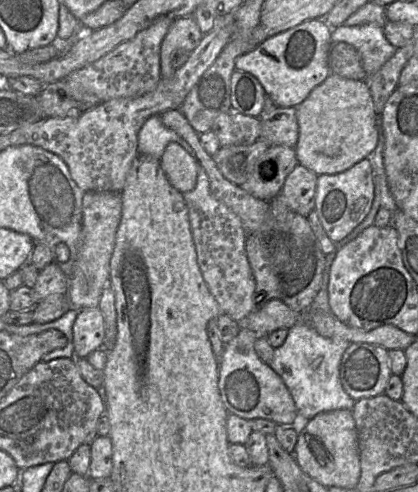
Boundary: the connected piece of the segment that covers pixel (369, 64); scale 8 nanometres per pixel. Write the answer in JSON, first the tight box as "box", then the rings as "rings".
{"box":[332,24,397,76],"rings":[[[377,24],[339,25],[332,28],[332,43],[345,42],[359,52],[367,76],[375,74],[397,51]]]}

